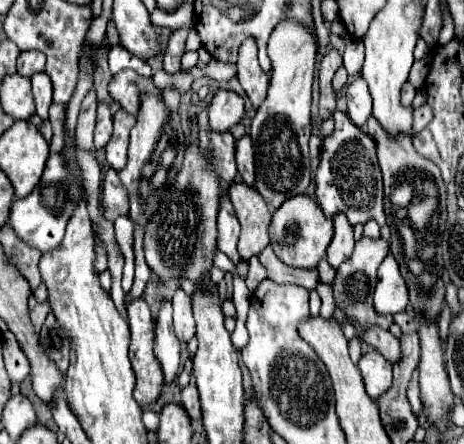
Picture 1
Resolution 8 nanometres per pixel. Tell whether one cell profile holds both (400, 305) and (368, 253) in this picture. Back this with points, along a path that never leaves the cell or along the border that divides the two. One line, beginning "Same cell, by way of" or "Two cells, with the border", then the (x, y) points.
Two cells, with the border (390, 253), (386, 255), (378, 269), (373, 304), (378, 313), (393, 316)

